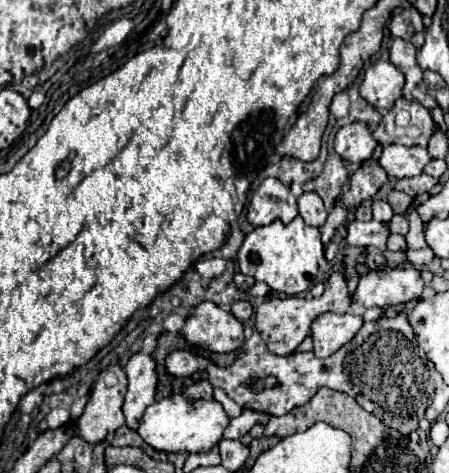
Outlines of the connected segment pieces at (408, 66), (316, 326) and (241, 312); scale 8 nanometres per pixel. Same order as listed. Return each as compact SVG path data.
M393 39L391 45L391 63L405 75L405 87L403 87L403 97L413 101L411 91L415 87L423 87L423 71L415 59L415 47L405 41L405 39Z
M323 313L319 319L313 321L313 327L311 327L315 355L319 357L333 355L339 347L349 343L361 327L363 327L361 315Z
M237 301L231 305L231 313L235 319L239 321L247 321L251 315L253 315L253 307L249 301Z

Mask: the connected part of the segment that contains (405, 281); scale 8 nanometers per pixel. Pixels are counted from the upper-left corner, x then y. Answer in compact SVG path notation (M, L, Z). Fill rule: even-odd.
M399 265L393 269L371 271L361 275L355 299L365 307L389 307L419 299L425 283L421 271L413 265Z

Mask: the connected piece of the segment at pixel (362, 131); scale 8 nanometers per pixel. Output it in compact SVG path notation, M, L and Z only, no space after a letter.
M349 123L337 131L333 147L345 161L365 163L367 159L371 159L377 141L373 139L365 123Z

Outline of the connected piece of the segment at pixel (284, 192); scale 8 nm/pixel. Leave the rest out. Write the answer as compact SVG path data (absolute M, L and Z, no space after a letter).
M271 177L257 187L247 207L247 221L253 227L263 227L277 219L289 225L295 217L297 217L297 199L291 195L287 185Z

